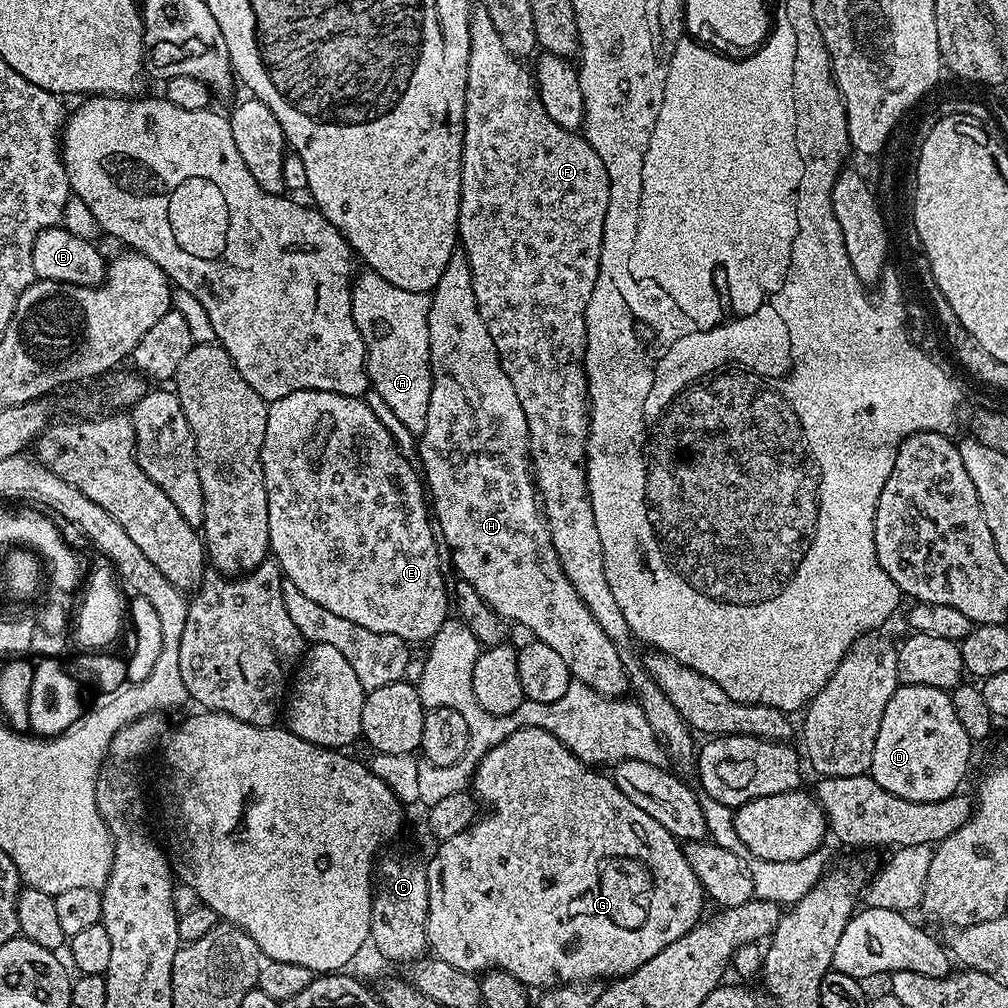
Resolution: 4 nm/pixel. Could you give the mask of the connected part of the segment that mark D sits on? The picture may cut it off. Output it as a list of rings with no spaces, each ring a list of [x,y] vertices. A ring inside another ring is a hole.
[[[900,684],[882,714],[870,775],[884,790],[899,798],[910,802],[938,802],[961,791],[960,783],[972,760],[972,748],[974,741],[968,737],[966,730],[962,730],[962,722],[958,722],[958,714],[954,714],[952,697],[945,689]]]

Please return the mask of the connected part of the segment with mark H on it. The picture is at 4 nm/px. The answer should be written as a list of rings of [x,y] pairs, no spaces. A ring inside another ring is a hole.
[[[457,250],[452,253],[446,270],[442,270],[442,278],[438,278],[438,286],[432,289],[430,295],[432,301],[428,311],[428,367],[432,374],[432,389],[428,391],[428,409],[424,419],[424,431],[418,436],[421,464],[419,467],[422,469],[422,480],[426,485],[427,495],[430,497],[430,512],[434,517],[439,539],[446,549],[447,559],[448,556],[452,559],[452,564],[456,567],[457,572],[455,575],[459,579],[470,582],[484,599],[485,604],[496,612],[501,621],[512,624],[522,623],[527,629],[534,632],[539,643],[554,649],[562,658],[562,662],[566,662],[573,681],[592,687],[598,694],[623,697],[629,691],[629,679],[626,670],[623,669],[621,659],[618,658],[617,651],[614,650],[614,642],[610,642],[610,638],[606,638],[606,630],[602,630],[602,626],[598,626],[598,618],[594,618],[594,614],[590,614],[586,602],[569,582],[562,568],[562,562],[552,545],[548,525],[545,524],[542,515],[540,497],[532,479],[532,457],[528,455],[526,414],[522,414],[522,402],[518,402],[518,394],[514,394],[514,386],[510,386],[510,378],[506,378],[506,370],[502,370],[502,362],[498,358],[494,338],[490,338],[490,330],[486,330],[486,322],[482,322],[482,314],[478,314],[478,302],[474,298],[474,282],[470,274],[468,258],[463,251]]]

